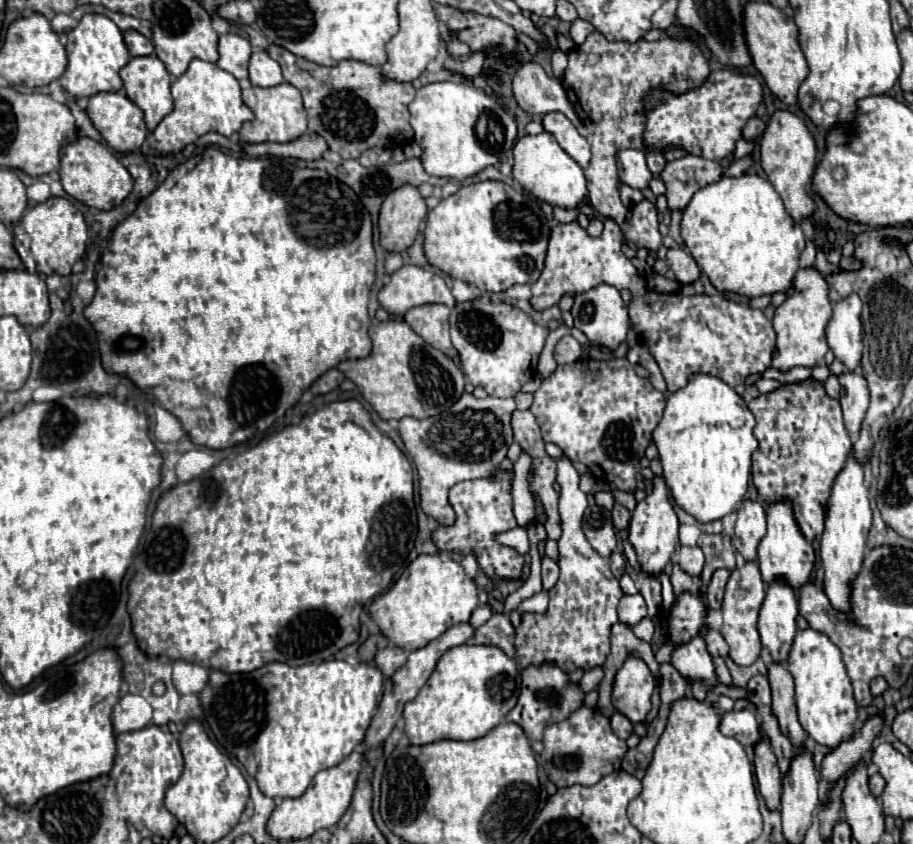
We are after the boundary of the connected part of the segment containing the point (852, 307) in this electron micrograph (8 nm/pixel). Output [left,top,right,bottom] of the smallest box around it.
[827,293,861,371]

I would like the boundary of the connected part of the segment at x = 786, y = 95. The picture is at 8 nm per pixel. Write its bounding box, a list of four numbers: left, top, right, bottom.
[745,1,809,105]

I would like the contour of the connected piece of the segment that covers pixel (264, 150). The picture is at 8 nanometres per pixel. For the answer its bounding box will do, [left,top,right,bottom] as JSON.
[245,133,327,161]

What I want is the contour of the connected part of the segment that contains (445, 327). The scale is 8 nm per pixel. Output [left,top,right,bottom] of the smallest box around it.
[403,305,457,359]

